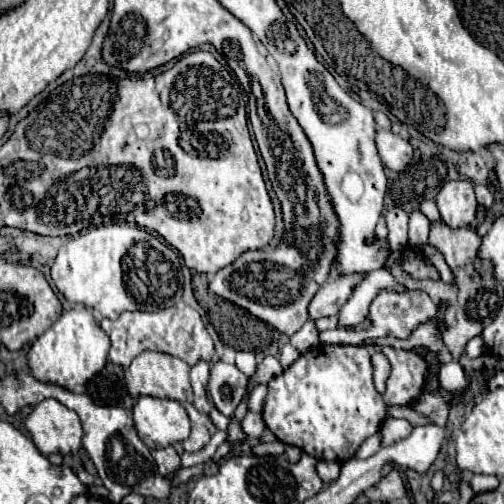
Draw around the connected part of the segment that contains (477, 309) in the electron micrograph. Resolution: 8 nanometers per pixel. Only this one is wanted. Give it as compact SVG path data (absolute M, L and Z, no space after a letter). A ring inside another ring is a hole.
M441 221L431 223L429 243L439 247L439 251L443 253L447 265L453 269L455 285L445 285L443 281L429 281L429 279L425 279L425 281L411 279L407 273L399 271L399 267L397 267L399 253L397 251L387 261L389 271L395 275L395 279L399 283L403 283L407 289L427 291L427 295L431 295L433 303L439 309L443 309L443 323L447 325L447 331L443 333L443 341L445 341L445 345L451 351L455 361L459 361L461 353L465 351L467 341L473 339L475 335L481 335L481 331L495 319L495 315L499 313L499 307L503 305L503 285L495 279L495 271L493 271L491 263L485 263L483 259L479 259L479 243L481 243L481 239L483 239L481 233L477 229L473 229L473 227L453 229L453 227L447 227L447 223L441 223ZM481 265L485 265L485 271L481 269Z

